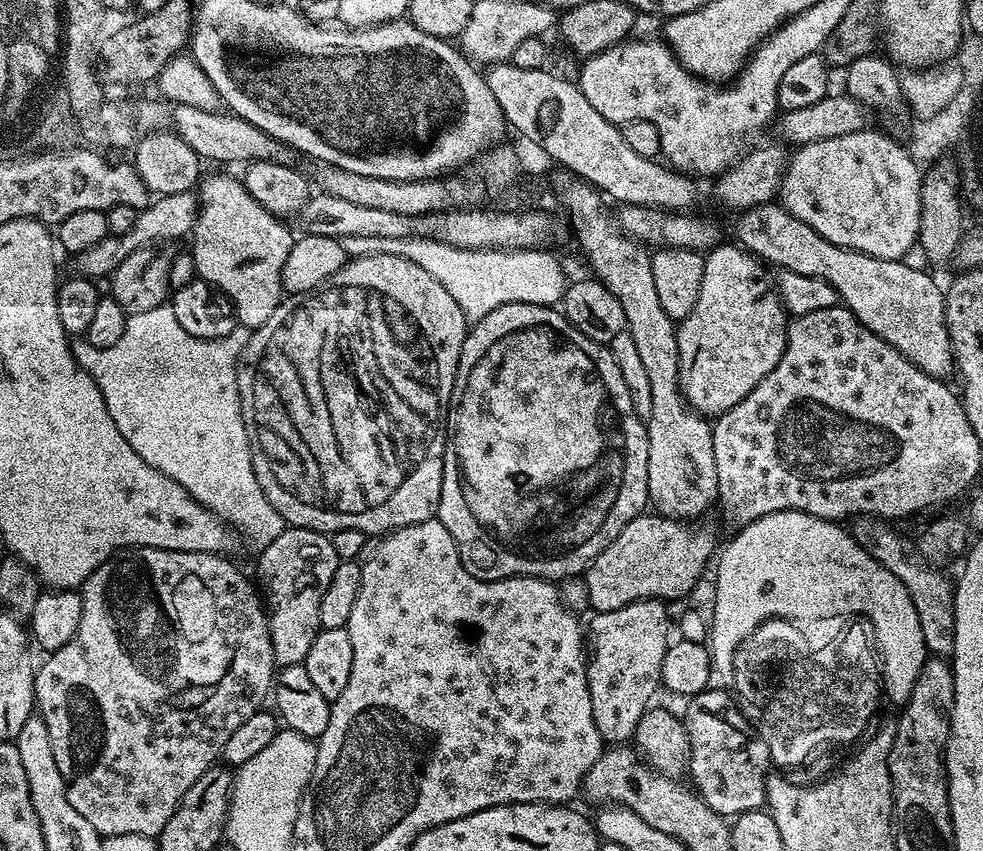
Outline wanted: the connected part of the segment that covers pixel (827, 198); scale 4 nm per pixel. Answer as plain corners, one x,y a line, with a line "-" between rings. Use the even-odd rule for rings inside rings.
867,127
854,134
842,134
842,138
799,145
791,153
778,200
794,218
806,222
806,226
818,230
822,238
838,246
883,260
904,260
907,252
917,247
920,238
922,168
912,160
903,143
891,140
884,132
872,131

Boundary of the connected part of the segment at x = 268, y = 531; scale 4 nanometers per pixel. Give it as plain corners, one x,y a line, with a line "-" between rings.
165,302
154,306
154,310
131,313
122,338
118,338
114,346
90,346
84,338
73,339
71,345
80,368
86,370
98,390
102,390
106,410
110,410
114,426
122,430
122,438
126,438
154,470
162,470
162,474
174,478
174,482
182,485
196,501
221,516
225,524
239,535
241,532
253,544
253,549
259,550
274,542
286,525
282,514
270,506
262,486
258,486
250,442
240,413
236,363
252,334
253,329
238,326
222,338
194,338
194,334
186,334
186,330
178,326
171,303

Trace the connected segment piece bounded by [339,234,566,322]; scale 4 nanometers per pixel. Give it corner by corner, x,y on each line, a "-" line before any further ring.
378,236
339,237
340,245
351,257
394,254
406,258
414,266
422,266
430,278
435,278
450,293
450,298
462,306
462,314
475,322
486,318
498,306
507,304
543,304
556,306
561,303
566,287
564,268
551,256
551,251
538,248
487,248
466,250
438,242
425,236
406,238
378,238

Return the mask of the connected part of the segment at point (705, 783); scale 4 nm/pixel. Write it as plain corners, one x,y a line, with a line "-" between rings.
709,686
697,696
687,701
688,709
682,712
684,729
690,742
687,775
692,776
691,787
697,796
704,801
710,810
725,818
735,818
744,812
754,812
763,809
766,804
766,786
770,775
770,750
766,742
759,738
744,740
744,735
750,732
750,725
740,710
739,703
731,691
723,692
720,688

